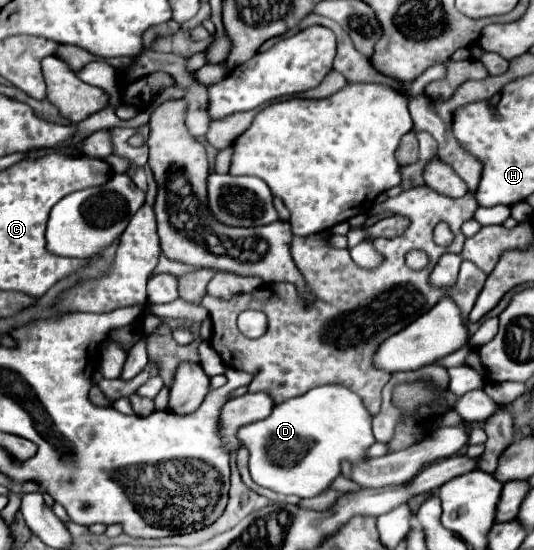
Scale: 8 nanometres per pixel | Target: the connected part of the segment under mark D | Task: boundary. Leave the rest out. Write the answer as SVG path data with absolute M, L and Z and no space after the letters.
M320 385L300 397L284 401L276 405L266 419L242 425L236 437L240 441L240 447L248 449L248 469L254 483L276 493L296 497L316 497L324 493L340 475L342 461L348 461L352 465L366 461L366 451L374 443L372 415L364 407L362 399L342 385Z

